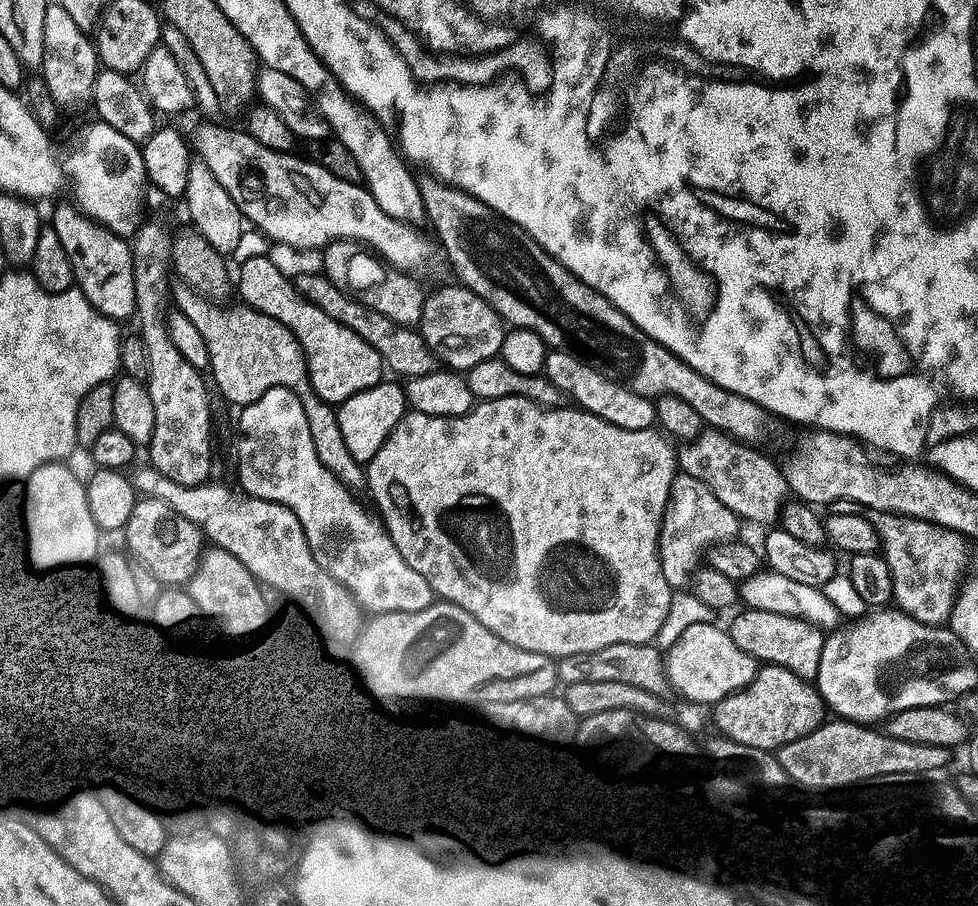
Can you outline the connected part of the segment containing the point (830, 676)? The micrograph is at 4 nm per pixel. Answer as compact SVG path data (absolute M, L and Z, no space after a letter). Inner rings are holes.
M891 610L892 612L880 612L864 619L858 626L856 636L851 636L848 632L843 630L836 630L825 639L824 649L822 650L822 664L818 666L818 674L814 681L817 688L820 689L820 696L824 699L825 705L829 709L832 708L837 712L836 716L843 718L854 724L874 726L878 720L880 722L887 722L892 717L897 716L905 711L912 711L920 708L938 708L943 705L941 694L944 692L944 676L946 676L946 668L949 666L949 629L944 626L935 626L915 619L912 616L906 615L899 610ZM932 640L944 640L944 644L940 644L940 648L936 648L936 644L932 644Z

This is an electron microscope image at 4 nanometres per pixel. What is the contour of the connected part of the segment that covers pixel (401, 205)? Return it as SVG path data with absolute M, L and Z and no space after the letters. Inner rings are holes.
M331 86L318 96L317 113L330 126L331 133L339 138L341 144L354 158L353 163L359 168L365 185L378 202L378 206L388 217L405 222L418 222L425 217L422 189L416 176L408 170L409 165L396 150L388 135L378 128L371 113L365 112L344 88Z

